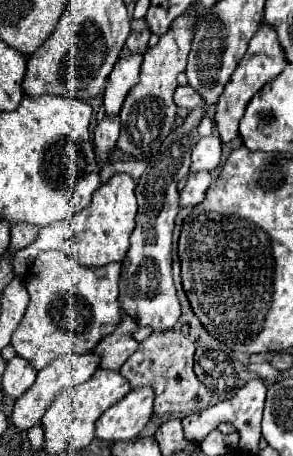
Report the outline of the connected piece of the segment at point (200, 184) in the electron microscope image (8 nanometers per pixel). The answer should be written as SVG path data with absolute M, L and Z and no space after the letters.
M192 173L192 175L188 175L188 183L186 183L184 191L180 193L180 207L202 203L210 185L212 185L210 173Z

